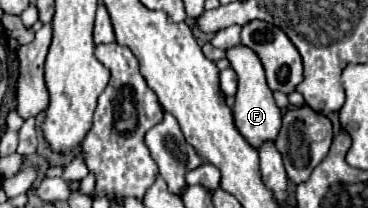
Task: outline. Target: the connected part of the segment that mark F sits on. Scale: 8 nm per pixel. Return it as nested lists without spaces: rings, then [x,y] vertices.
[[[238,44],[226,52],[226,58],[230,60],[234,72],[238,74],[238,94],[236,94],[236,104],[232,108],[234,124],[236,124],[238,132],[254,148],[260,148],[264,142],[274,142],[278,136],[278,128],[282,128],[282,112],[276,106],[274,96],[266,84],[264,68],[262,68],[258,56],[250,48]]]

